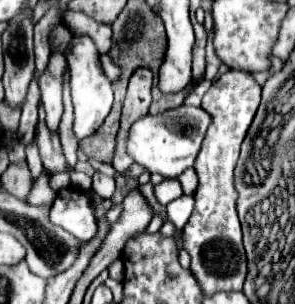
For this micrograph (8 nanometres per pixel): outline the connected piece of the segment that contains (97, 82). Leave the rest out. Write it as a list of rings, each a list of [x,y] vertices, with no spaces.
[[[74,36],[70,46],[66,48],[66,58],[70,66],[70,88],[72,88],[72,104],[74,104],[74,126],[72,132],[78,142],[92,136],[108,116],[112,108],[112,86],[100,68],[100,54],[88,36]]]

